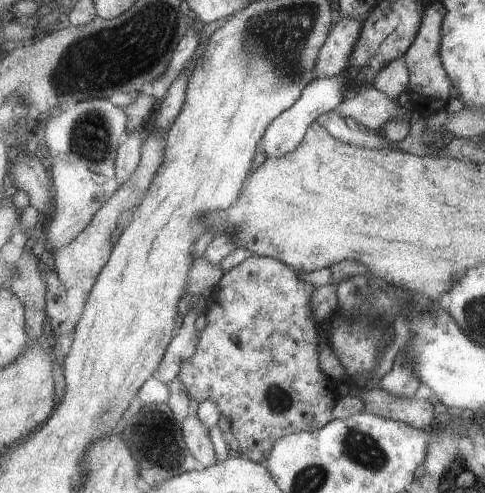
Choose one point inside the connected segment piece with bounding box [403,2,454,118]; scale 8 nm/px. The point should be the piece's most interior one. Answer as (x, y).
(430, 84)

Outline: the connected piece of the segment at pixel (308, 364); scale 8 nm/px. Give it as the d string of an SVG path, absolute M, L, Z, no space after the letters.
M252 254L242 263L227 271L223 278L213 287L213 291L209 296L209 306L206 310L207 326L200 332L200 341L196 354L188 361L183 363L179 380L181 379L185 391L190 398L194 398L201 402L207 399L216 400L219 403L221 412L224 416L231 420L231 430L229 435L234 436L241 448L240 452L245 454L246 458L254 460L256 463L266 463L270 457L271 451L280 439L287 435L298 433L301 431L314 431L322 429L334 419L334 408L339 398L337 391L331 386L329 375L321 368L319 360L319 343L320 332L317 332L317 322L311 308L311 297L316 291L314 284L303 281L299 272L286 262L280 261L273 257L264 257Z

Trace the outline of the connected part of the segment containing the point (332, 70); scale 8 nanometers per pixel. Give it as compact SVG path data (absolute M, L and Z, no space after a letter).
M345 16L337 17L336 23L331 29L330 36L327 37L326 44L323 45L318 56L316 64L317 77L334 77L347 70L350 63L351 53L361 36L363 25L363 20L360 19Z

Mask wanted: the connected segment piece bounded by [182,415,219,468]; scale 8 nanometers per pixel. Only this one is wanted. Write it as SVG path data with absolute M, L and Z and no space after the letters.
M198 415L187 416L182 424L186 443L192 450L193 456L206 468L217 464L217 452L211 440L211 434L206 424Z

